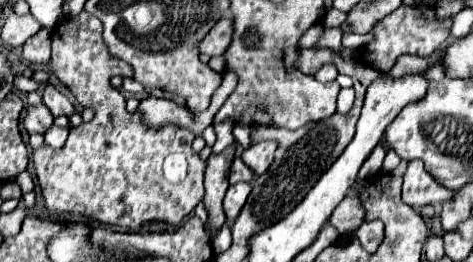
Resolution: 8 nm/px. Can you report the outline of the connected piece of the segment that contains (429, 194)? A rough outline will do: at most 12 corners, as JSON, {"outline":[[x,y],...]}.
{"outline":[[411,160],[403,174],[403,202],[419,210],[455,192],[439,186]]}

